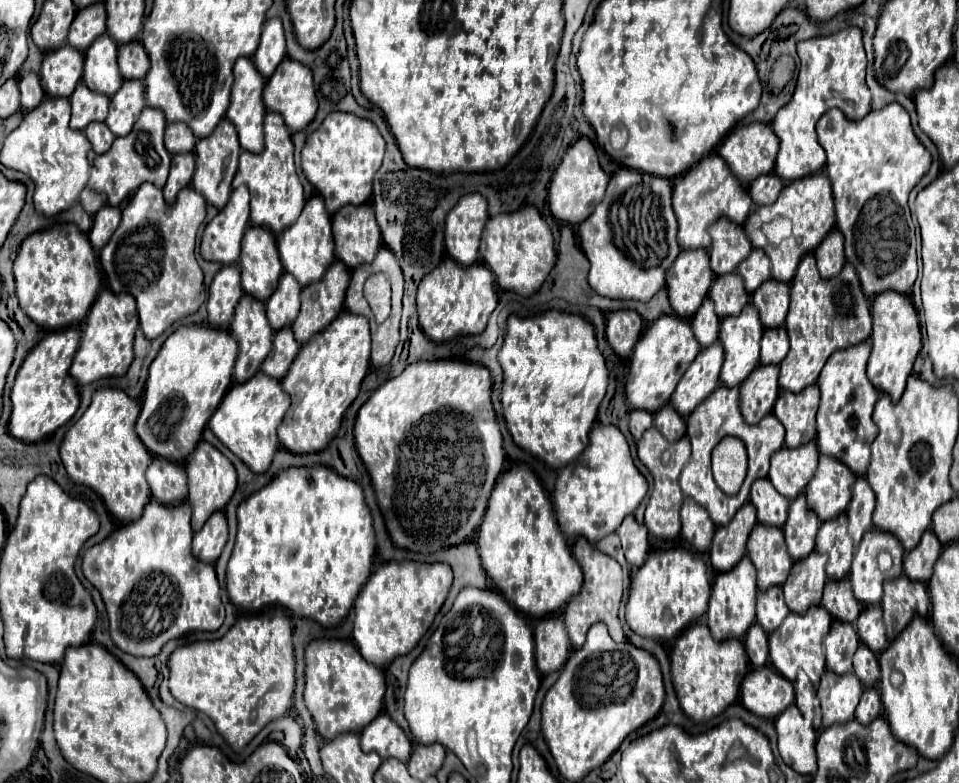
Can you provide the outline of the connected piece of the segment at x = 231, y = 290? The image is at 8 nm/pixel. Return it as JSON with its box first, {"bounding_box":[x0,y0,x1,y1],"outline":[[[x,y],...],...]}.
{"bounding_box":[209,265,243,329],"outline":[[[225,265],[213,279],[209,287],[209,323],[215,329],[229,329],[231,315],[235,311],[235,305],[243,297],[243,289],[239,283],[239,267],[237,265]]]}

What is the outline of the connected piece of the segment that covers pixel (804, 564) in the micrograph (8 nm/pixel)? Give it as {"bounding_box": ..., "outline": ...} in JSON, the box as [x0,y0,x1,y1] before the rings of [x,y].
{"bounding_box":[783,551,827,615],"outline":[[[817,551],[793,565],[789,579],[783,585],[785,603],[791,613],[805,615],[809,607],[819,605],[823,585],[827,583],[825,559]]]}

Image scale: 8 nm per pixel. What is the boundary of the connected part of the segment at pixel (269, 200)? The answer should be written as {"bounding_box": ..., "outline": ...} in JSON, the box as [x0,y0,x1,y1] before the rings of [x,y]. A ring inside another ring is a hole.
{"bounding_box":[233,113,305,235],"outline":[[[279,113],[265,115],[265,149],[259,155],[243,151],[239,157],[239,169],[233,179],[233,189],[247,185],[251,193],[251,223],[257,227],[267,227],[275,235],[281,235],[305,207],[303,185],[297,179],[293,165],[293,143],[291,133],[283,123]]]}

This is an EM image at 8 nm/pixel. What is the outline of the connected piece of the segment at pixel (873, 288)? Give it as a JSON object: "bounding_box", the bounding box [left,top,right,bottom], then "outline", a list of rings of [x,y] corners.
{"bounding_box":[817,103,931,295],"outline":[[[891,103],[879,111],[871,111],[861,121],[849,121],[839,113],[839,109],[829,109],[817,123],[817,137],[827,153],[827,175],[835,197],[837,229],[845,237],[845,257],[855,267],[865,295],[879,295],[889,289],[903,295],[911,293],[917,279],[917,259],[915,227],[907,197],[919,179],[929,171],[931,153],[915,137],[907,111],[899,103]]]}

